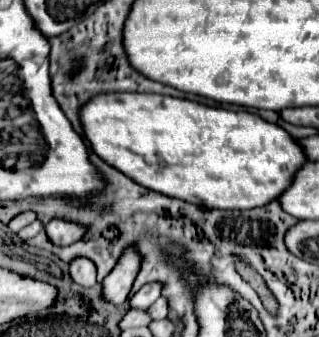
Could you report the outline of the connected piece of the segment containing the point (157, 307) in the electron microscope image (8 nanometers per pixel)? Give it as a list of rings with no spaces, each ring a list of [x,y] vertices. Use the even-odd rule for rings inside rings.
[[[161,296],[151,308],[149,308],[149,314],[153,320],[159,320],[159,318],[165,318],[169,312],[169,300],[165,300],[165,296]]]

